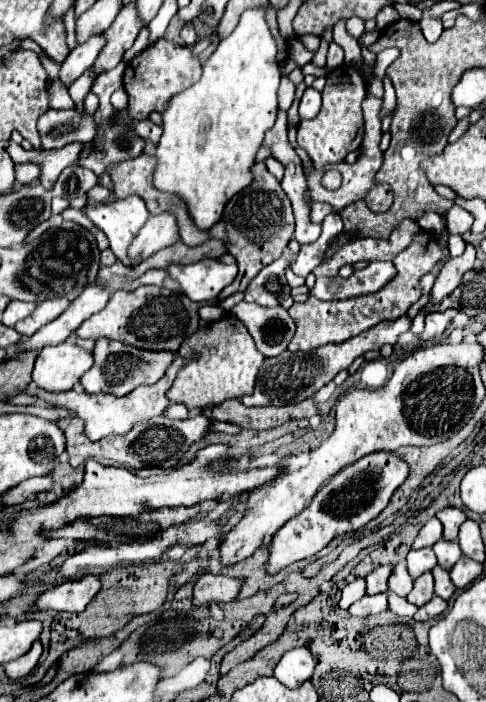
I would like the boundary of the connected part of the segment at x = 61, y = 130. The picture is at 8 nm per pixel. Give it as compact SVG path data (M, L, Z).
M48 109L38 119L38 131L42 137L42 149L58 149L68 143L92 143L98 135L94 115L86 109Z

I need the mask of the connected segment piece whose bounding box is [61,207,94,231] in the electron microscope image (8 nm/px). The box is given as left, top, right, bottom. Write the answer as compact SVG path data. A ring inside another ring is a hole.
M68 207L61 213L61 216L65 220L73 221L78 223L78 225L82 225L82 227L86 227L86 229L90 229L90 231L94 229L94 223L86 217L86 213L84 213L84 211L79 209Z

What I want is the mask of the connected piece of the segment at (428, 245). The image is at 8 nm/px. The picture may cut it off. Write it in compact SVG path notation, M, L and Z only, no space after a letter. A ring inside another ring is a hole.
M422 230L414 237L414 243L400 252L393 263L397 274L386 287L382 287L378 293L352 297L344 301L322 301L314 295L308 295L304 303L294 303L290 317L296 323L296 333L288 345L288 351L314 351L326 343L344 343L362 331L378 325L380 321L392 321L406 313L406 309L420 299L420 287L418 279L434 267L434 263L442 257L442 251L436 243L437 237L432 233Z

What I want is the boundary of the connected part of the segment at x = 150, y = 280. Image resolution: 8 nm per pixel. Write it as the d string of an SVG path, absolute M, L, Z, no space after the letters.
M152 269L152 271L146 271L142 277L140 277L140 283L142 285L162 285L162 281L168 277L168 273L164 269Z

